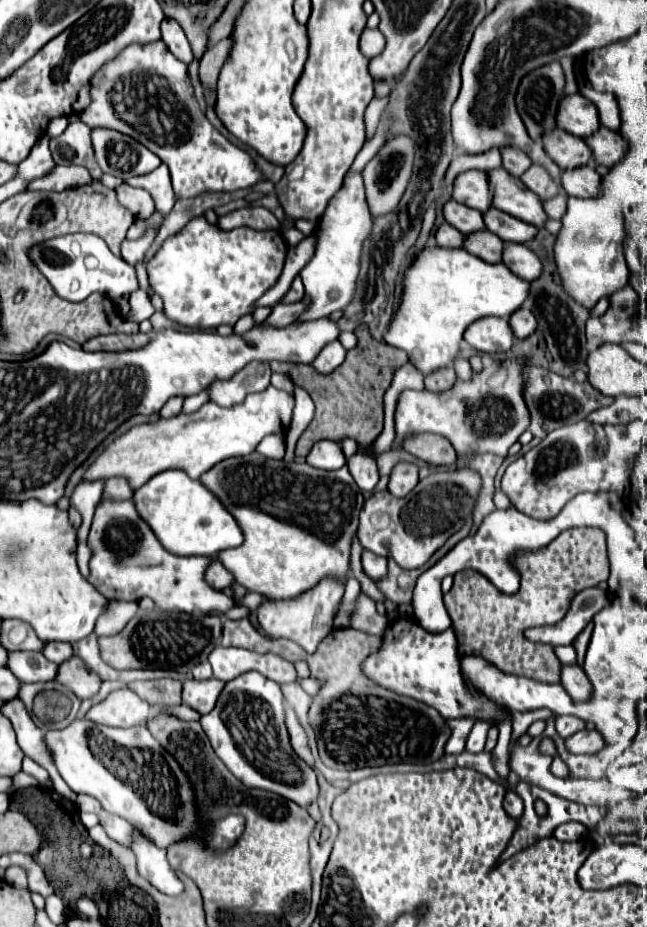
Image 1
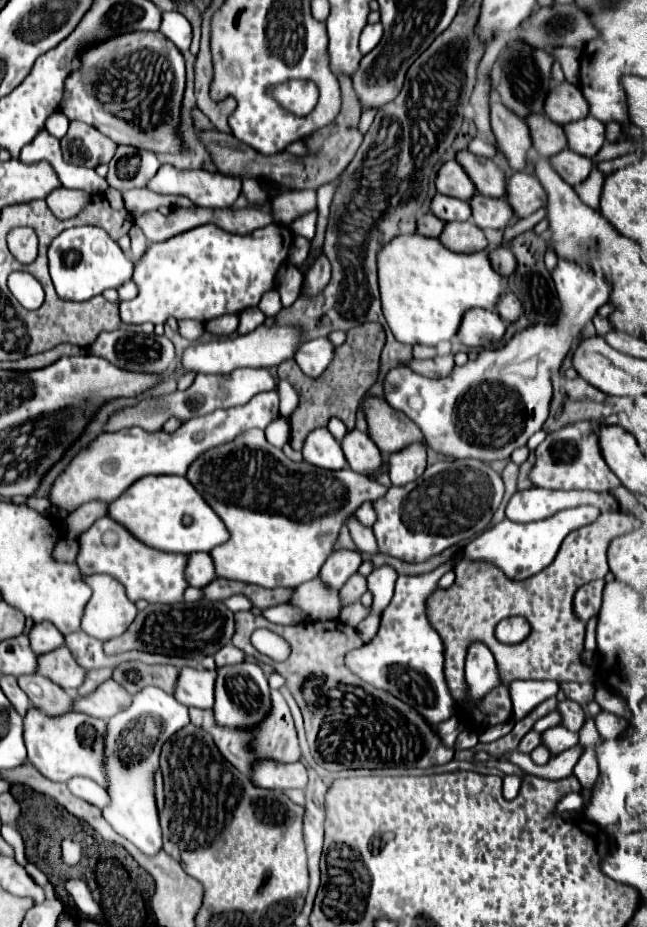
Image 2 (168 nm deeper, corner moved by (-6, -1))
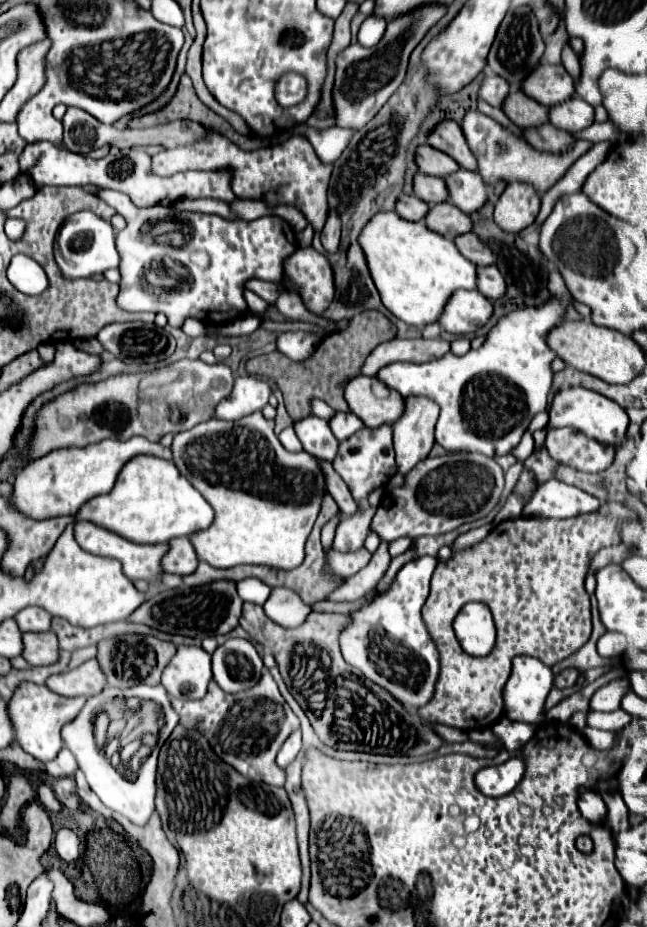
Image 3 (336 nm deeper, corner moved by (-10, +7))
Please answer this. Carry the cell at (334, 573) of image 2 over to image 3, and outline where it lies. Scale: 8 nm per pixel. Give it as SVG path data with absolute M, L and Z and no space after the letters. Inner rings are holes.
M363 505L361 507L361 515L351 515L351 517L343 517L343 521L337 525L337 533L335 533L335 541L333 541L333 549L339 553L349 553L349 551L359 551L369 535L369 523L373 517L371 507Z

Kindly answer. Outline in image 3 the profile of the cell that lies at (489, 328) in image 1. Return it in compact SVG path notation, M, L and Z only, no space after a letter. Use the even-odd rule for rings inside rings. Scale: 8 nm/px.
M457 291L449 299L439 323L445 331L457 335L477 333L493 315L493 303L479 291Z

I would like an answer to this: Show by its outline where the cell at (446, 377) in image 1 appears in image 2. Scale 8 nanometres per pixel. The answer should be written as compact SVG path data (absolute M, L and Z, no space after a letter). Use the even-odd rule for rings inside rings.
M453 353L449 355L437 355L433 359L409 359L405 363L411 371L425 375L425 377L447 377L451 369L455 367L453 363Z

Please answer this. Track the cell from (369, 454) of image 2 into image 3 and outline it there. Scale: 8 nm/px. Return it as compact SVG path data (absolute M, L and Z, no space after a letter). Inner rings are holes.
M335 413L335 417L329 423L333 429L333 435L339 441L353 437L357 431L361 431L365 427L365 423L361 423L361 419L357 419L357 415L353 415L353 413Z

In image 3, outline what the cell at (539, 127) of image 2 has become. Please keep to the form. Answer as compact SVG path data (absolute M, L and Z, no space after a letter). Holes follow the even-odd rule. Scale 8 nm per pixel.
M523 91L509 93L509 99L505 101L503 113L519 129L531 129L531 127L539 127L539 125L549 123L549 107L527 97Z

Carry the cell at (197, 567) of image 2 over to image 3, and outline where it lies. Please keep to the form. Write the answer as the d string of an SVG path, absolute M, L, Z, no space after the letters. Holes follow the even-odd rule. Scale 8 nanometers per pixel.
M171 539L169 541L169 555L163 559L163 567L167 573L177 575L191 575L199 565L195 547L189 539Z

